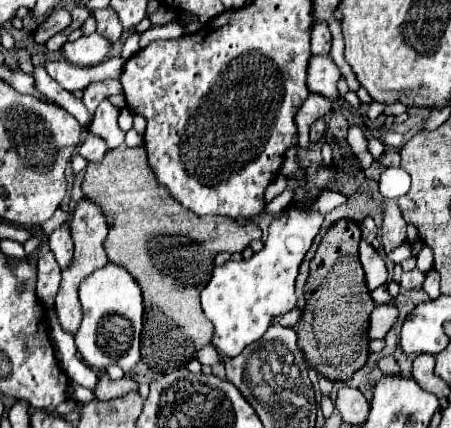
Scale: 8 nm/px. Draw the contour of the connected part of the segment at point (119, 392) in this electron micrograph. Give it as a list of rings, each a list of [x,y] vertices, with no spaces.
[[[106,373],[100,375],[98,379],[98,387],[96,387],[96,397],[102,401],[102,399],[114,399],[114,397],[122,397],[124,393],[130,393],[130,391],[138,391],[138,381],[134,379],[128,379],[128,377],[122,377],[118,381],[112,381]]]

